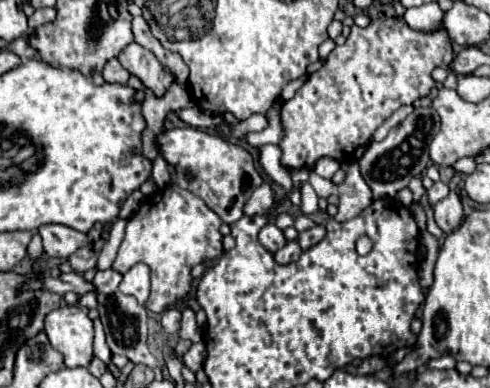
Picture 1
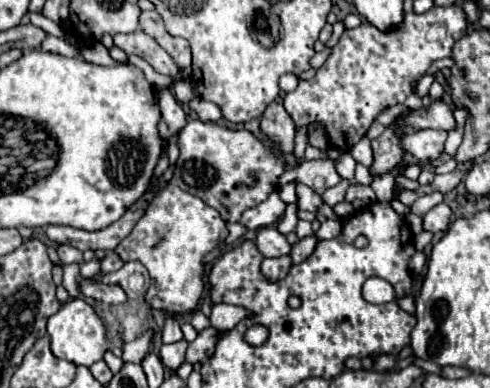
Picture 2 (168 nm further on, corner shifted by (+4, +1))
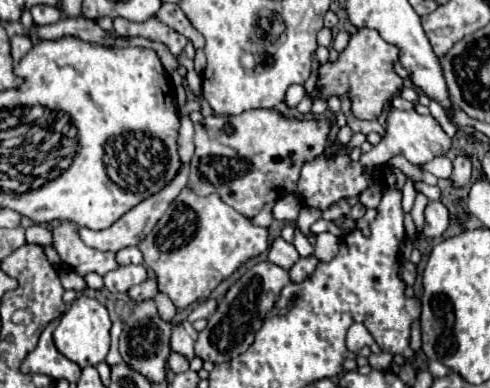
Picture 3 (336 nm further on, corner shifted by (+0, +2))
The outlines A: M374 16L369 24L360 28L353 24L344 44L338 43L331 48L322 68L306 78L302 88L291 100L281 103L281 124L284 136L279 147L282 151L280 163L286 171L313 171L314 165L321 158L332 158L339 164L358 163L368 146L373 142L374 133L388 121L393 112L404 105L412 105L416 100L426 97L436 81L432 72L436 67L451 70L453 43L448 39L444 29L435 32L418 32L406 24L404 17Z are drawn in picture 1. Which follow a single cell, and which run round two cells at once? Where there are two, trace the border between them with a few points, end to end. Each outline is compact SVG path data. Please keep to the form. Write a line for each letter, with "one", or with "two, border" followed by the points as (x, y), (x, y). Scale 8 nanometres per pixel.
A: one

